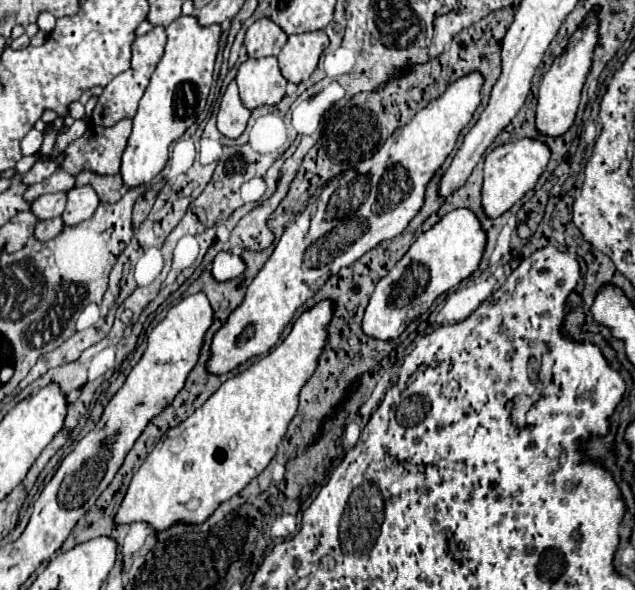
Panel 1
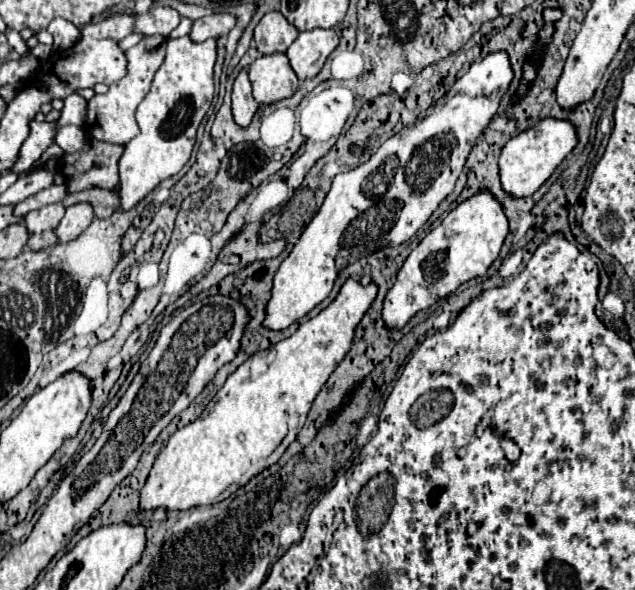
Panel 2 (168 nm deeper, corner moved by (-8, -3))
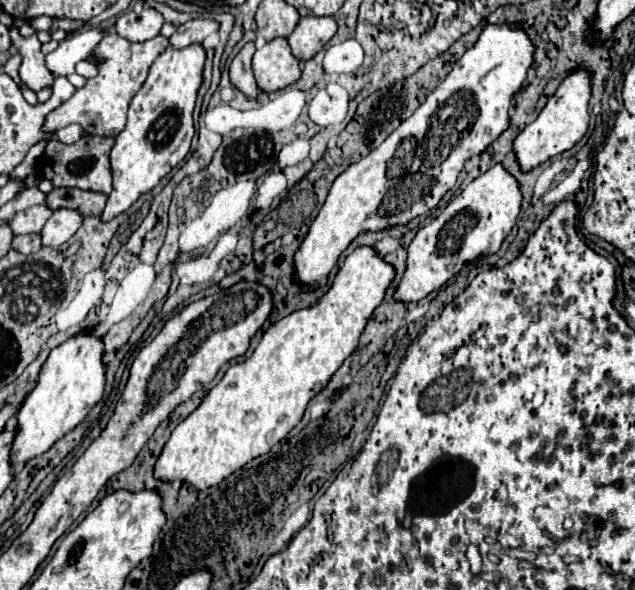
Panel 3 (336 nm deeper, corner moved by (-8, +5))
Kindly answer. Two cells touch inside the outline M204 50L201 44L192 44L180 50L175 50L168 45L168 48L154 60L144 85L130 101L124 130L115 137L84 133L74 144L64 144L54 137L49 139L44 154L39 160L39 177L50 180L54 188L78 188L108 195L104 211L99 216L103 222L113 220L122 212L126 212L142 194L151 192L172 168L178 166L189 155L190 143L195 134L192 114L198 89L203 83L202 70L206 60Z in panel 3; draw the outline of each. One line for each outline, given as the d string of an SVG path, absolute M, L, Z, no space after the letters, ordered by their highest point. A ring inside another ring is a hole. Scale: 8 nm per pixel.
M192 44L180 50L175 50L175 48L168 45L168 48L152 63L144 85L134 95L132 101L130 101L126 127L124 127L124 130L118 136L114 137L114 146L112 146L109 152L113 188L110 195L108 195L104 211L99 216L103 222L113 220L116 216L122 214L122 212L126 212L142 194L151 192L172 168L187 159L190 151L190 143L195 134L192 114L195 109L198 89L203 83L202 70L204 68L204 60L206 60L204 50L201 44Z
M84 133L74 144L64 144L53 137L48 140L44 154L39 160L39 177L50 180L54 188L78 188L110 195L113 180L109 152L114 142L114 137L93 136L88 133Z

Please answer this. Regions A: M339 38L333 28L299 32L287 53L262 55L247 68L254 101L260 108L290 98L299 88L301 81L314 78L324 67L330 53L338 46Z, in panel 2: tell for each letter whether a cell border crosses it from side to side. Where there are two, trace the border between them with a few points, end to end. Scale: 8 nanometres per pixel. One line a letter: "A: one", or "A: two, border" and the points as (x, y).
A: two, border (286, 53), (285, 56), (289, 66), (299, 82)

